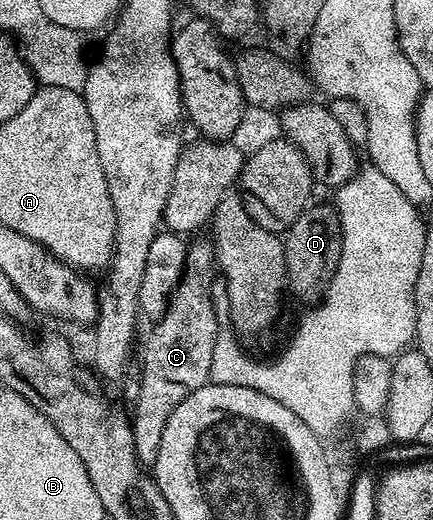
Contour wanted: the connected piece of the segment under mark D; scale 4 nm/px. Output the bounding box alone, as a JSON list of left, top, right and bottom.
[284,204,342,307]

